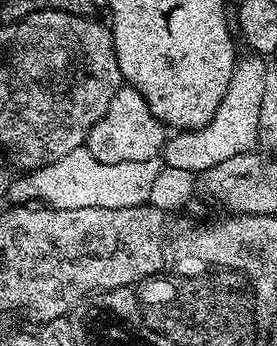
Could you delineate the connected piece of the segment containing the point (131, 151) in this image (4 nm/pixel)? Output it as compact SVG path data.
M124 84L118 92L114 92L114 100L110 100L110 108L106 108L102 120L98 120L94 128L90 128L86 148L90 156L94 156L94 160L102 160L102 164L130 164L138 160L150 160L157 157L163 151L165 141L164 123L156 119L154 112L150 112L150 104L146 104L146 100L133 86Z

